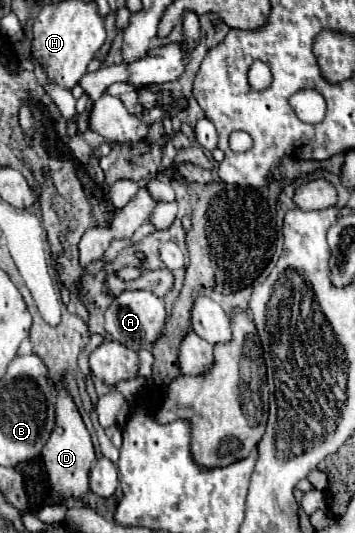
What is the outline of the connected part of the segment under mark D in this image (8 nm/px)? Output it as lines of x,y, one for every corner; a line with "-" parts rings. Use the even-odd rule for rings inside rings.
59,389
57,403
55,403
55,427
51,431
49,441
45,443
41,451
49,481
53,485
53,499
55,503
61,503
61,497
83,497
89,489
89,469
95,461
95,449
89,437
89,431
81,419
81,413
67,395
65,389

